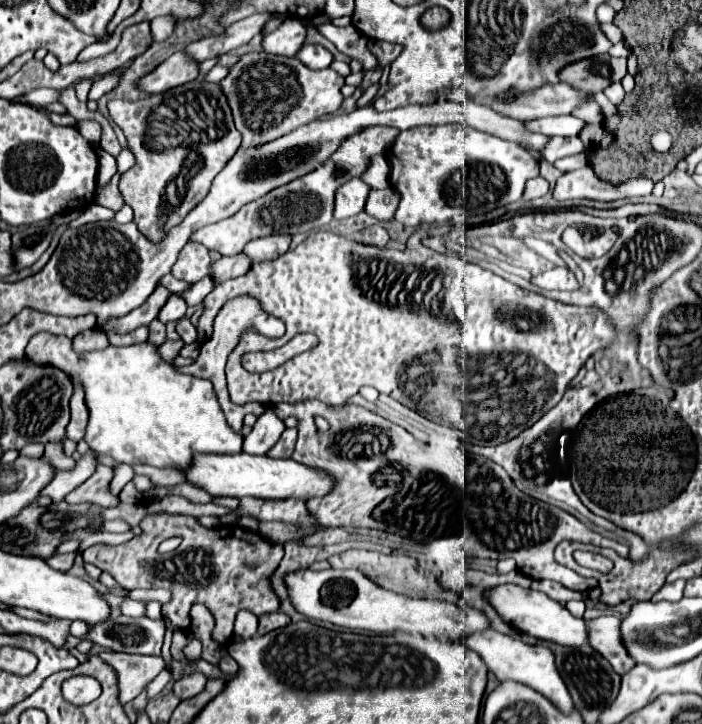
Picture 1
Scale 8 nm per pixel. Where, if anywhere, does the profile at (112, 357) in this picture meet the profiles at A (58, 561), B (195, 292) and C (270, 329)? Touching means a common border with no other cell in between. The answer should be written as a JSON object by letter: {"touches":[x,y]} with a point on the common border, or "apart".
{"A":"apart","B":"apart","C":{"touches":[215,396]}}

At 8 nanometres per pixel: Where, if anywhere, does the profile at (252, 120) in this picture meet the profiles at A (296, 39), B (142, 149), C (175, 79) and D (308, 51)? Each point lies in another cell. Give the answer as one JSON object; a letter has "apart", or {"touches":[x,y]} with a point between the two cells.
{"A":{"touches":[278,54]},"B":{"touches":[234,122]},"C":"apart","D":{"touches":[310,66]}}

